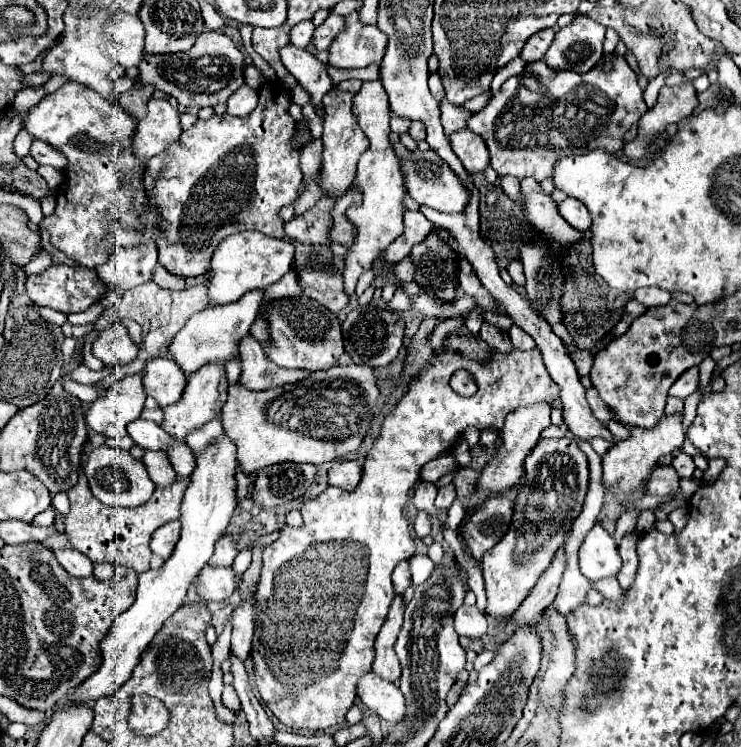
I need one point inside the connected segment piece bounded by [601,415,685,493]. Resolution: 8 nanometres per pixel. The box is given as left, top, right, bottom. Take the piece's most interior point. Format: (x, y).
(626, 465)

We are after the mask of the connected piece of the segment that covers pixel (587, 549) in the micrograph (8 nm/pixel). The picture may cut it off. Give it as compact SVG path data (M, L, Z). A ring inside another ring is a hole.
M595 525L589 533L599 533L599 535L587 537L585 543L581 545L579 551L581 573L591 581L615 577L621 569L621 557L617 553L613 537L607 535L607 531L601 525Z

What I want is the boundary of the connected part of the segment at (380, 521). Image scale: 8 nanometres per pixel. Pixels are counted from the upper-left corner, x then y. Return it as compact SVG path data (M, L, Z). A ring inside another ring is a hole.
M515 347L509 353L491 351L483 361L461 355L453 349L441 349L407 381L405 395L383 419L381 433L365 455L359 485L351 491L327 487L317 497L303 503L301 527L281 527L279 539L269 543L263 551L251 657L255 663L253 669L259 695L283 725L319 731L345 723L345 713L355 701L355 683L375 661L375 637L385 623L395 597L391 573L399 561L415 555L415 539L409 533L407 507L411 493L419 483L421 467L443 453L451 453L467 427L475 427L477 431L493 429L501 435L509 411L533 403L549 403L551 409L555 409L557 401L559 385L549 377L539 347L533 351L521 351ZM457 369L473 371L478 386L473 397L461 397L449 387L449 379Z

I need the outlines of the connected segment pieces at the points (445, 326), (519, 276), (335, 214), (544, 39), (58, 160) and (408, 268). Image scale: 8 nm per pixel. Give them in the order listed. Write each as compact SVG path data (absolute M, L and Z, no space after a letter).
M453 317L453 319L443 321L443 323L433 331L433 335L431 335L431 347L433 347L433 349L439 349L439 347L441 347L441 341L443 341L449 333L457 331L461 325L463 325L463 317Z
M511 261L507 269L509 269L509 275L513 277L515 285L519 285L519 287L525 287L525 275L523 275L523 265L521 265L519 261Z
M351 185L345 195L341 195L341 197L335 199L335 205L331 209L333 223L331 223L331 229L329 229L329 239L333 243L345 245L345 247L351 247L353 245L353 241L357 237L355 235L355 225L347 219L345 211L351 205L357 205L357 203L361 203L361 193L359 193L359 189L355 185Z
M547 29L547 31L539 31L539 33L535 33L527 43L525 43L525 47L523 47L523 51L521 51L521 59L525 59L525 61L537 61L537 59L543 59L543 55L545 55L545 51L549 49L549 45L551 45L551 41L553 41L553 29Z
M35 141L31 147L31 157L39 163L39 165L53 165L57 169L65 169L67 167L67 157L55 149L53 145L49 147L45 141Z
M409 255L395 265L395 275L404 282L413 282L414 274L415 266Z

